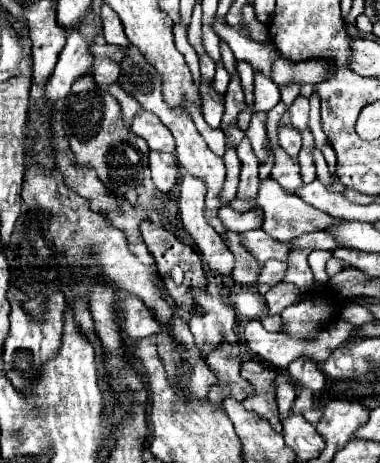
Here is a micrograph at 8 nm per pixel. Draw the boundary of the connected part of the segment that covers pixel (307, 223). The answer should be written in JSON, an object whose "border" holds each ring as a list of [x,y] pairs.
{"border":[[[268,177],[268,181],[260,181],[260,189],[258,189],[258,205],[264,211],[264,231],[274,237],[276,241],[292,241],[292,237],[300,237],[304,233],[312,233],[312,231],[324,231],[324,225],[332,225],[332,217],[328,217],[328,213],[318,211],[310,205],[306,205],[298,195],[294,195],[292,191],[282,189],[272,177]]]}

